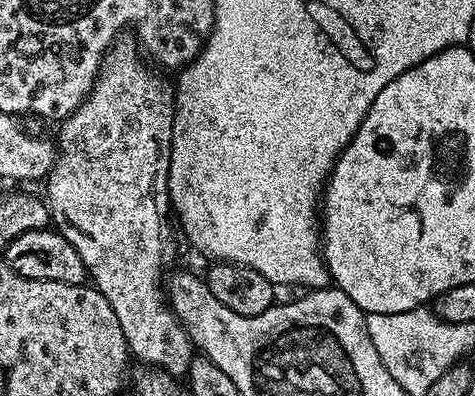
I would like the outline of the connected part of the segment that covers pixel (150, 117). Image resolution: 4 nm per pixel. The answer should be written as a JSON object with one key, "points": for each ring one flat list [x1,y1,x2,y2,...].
{"points":[[114,43,106,52,97,80,84,102,66,120,60,121,61,129,55,135,53,168,47,177,49,215,52,227,79,250,92,287,111,302,111,310,115,310,115,318,123,326,123,338,130,353,136,359,138,356,142,365,156,366,181,378,189,371,195,349,187,330,170,308,163,287,165,267,177,256,169,203,175,92,170,81,168,84,163,77,156,76,161,74,146,63,136,43,121,43]]}

